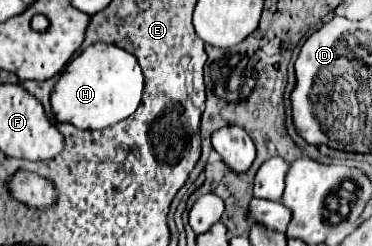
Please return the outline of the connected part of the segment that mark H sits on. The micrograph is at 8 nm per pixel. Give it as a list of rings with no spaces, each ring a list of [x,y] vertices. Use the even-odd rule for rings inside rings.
[[[93,44],[73,58],[63,70],[51,94],[51,106],[57,122],[71,122],[77,128],[103,130],[131,116],[143,94],[141,66],[133,54],[111,44]]]

